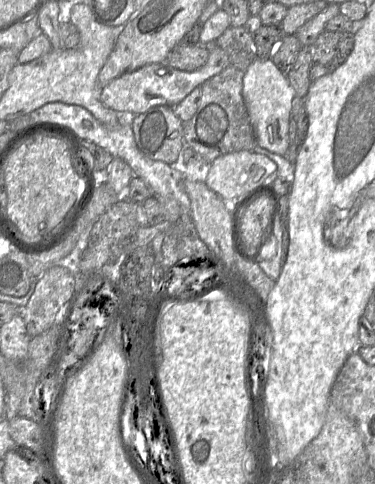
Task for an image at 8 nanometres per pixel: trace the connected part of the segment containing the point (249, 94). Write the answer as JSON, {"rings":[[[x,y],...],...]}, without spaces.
{"rings":[[[256,58],[244,73],[243,99],[249,114],[257,144],[278,155],[285,156],[290,147],[289,126],[295,90],[287,74],[271,58]]]}

